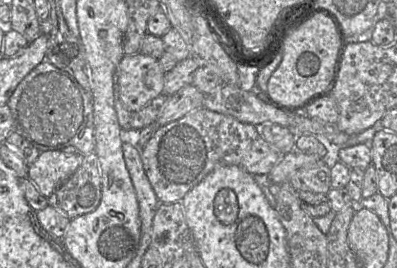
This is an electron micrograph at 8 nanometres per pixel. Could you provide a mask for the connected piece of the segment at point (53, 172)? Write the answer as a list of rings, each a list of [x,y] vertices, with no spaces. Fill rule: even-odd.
[[[45,151],[28,166],[27,177],[45,197],[50,196],[77,170],[83,161],[80,153],[65,154],[59,151]]]

